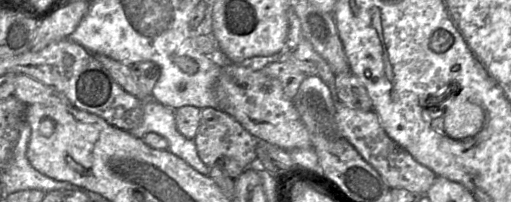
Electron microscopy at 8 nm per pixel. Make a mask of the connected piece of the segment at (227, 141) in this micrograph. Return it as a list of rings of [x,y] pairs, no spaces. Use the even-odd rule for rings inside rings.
[[[218,108],[201,109],[200,124],[194,138],[198,155],[209,168],[213,167],[221,157],[235,159],[242,167],[249,167],[257,159],[257,143],[259,139],[247,131],[232,116]]]

